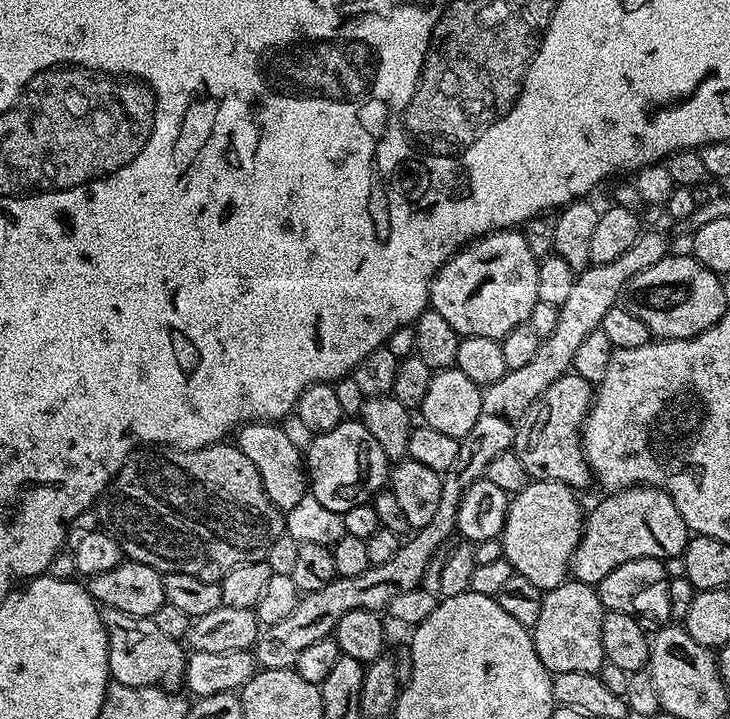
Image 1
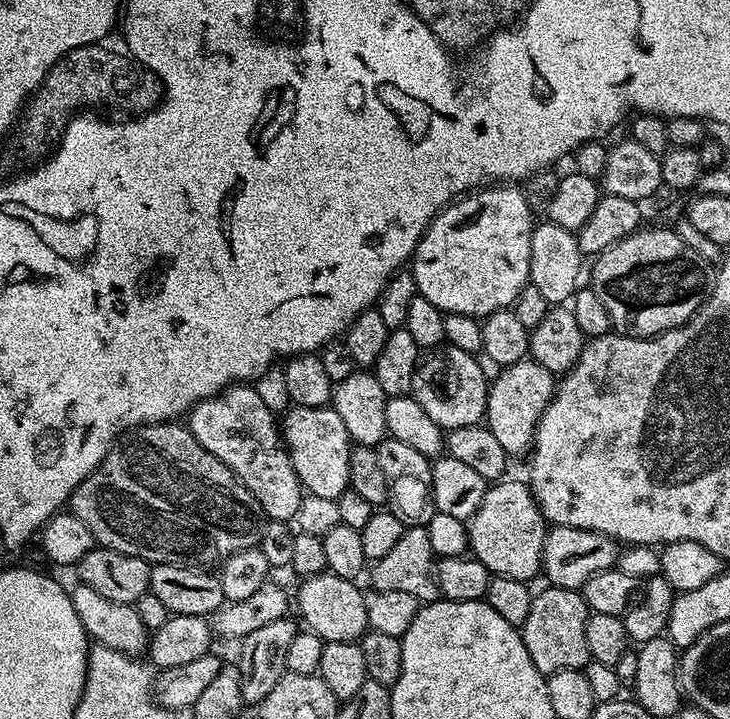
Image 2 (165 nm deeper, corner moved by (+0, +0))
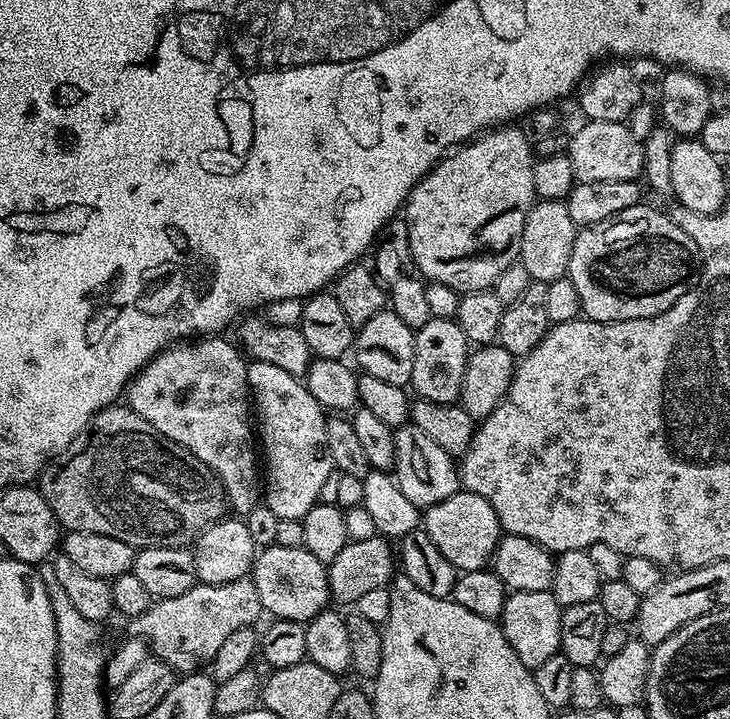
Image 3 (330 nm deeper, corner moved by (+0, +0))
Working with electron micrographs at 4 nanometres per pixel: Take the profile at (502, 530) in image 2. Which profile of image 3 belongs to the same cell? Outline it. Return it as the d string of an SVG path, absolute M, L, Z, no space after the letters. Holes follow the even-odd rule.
M467 490L455 492L450 498L423 509L422 530L430 542L442 550L446 562L453 564L460 572L488 568L492 557L496 555L496 547L502 535L494 506L490 506L486 498Z

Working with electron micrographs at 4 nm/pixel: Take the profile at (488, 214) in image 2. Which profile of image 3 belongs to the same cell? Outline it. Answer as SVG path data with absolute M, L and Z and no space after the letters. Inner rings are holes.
M497 126L457 147L412 187L406 201L408 256L425 281L450 286L461 294L483 292L517 259L526 214L537 199L532 144L520 126Z

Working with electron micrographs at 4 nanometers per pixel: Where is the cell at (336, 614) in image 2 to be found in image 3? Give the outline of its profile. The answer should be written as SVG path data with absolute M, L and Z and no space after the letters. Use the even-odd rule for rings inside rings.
M274 543L263 549L252 566L250 578L258 590L260 607L267 615L269 612L269 617L307 622L329 607L328 569L303 546L291 548Z

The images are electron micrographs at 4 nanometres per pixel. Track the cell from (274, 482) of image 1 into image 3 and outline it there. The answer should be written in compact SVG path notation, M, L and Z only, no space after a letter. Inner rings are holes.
M209 334L195 342L177 342L159 352L128 383L126 404L142 414L142 418L146 418L154 430L178 442L190 450L190 454L206 462L206 466L210 466L210 470L224 483L229 509L236 514L246 514L262 504L262 472L256 469L258 440L254 435L254 408L248 390L248 364L230 341L220 339L224 338Z

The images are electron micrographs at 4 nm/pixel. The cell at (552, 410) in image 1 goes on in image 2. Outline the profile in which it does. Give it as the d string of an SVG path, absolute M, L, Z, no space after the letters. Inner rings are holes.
M531 358L514 362L499 369L495 374L497 376L493 375L488 385L484 411L486 426L490 434L498 438L502 450L506 450L509 457L516 458L520 455L523 457L531 449L541 414L552 400L552 395L556 393L557 377L550 370L546 370L546 366Z

